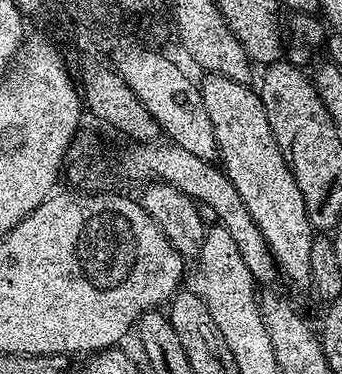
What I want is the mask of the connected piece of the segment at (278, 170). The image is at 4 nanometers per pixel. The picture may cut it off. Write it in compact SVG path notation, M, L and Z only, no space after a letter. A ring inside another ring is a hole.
M207 74L202 78L203 101L209 122L213 122L221 167L229 182L237 186L245 210L249 210L253 222L257 222L282 277L306 289L311 282L309 250L313 250L317 233L305 214L305 198L301 198L301 189L293 178L291 167L277 146L277 138L273 138L273 130L269 130L269 118L258 91L224 76Z

